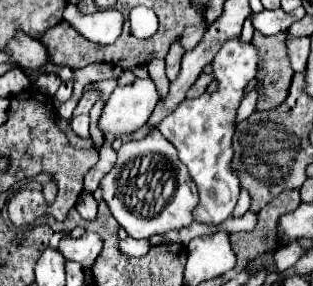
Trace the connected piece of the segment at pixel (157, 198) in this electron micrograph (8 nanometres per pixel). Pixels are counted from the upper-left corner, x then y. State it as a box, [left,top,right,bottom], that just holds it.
[99,129,197,239]

